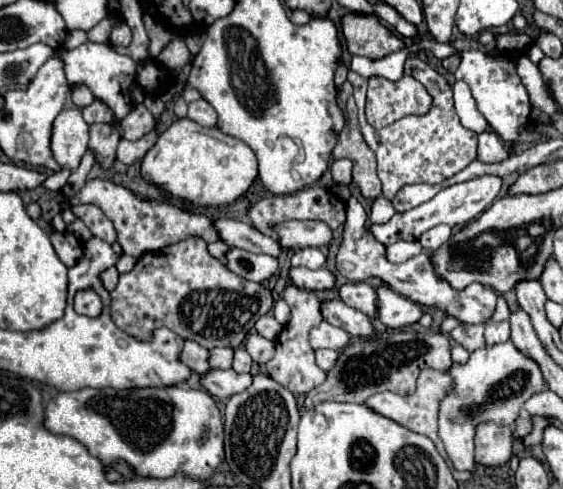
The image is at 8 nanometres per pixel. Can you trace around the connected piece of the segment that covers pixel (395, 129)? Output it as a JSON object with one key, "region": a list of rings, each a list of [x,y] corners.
{"region":[[[418,57],[406,59],[406,73],[418,79],[422,85],[426,85],[428,93],[434,97],[434,105],[430,113],[424,117],[404,117],[390,127],[374,129],[368,125],[364,117],[364,77],[356,75],[354,71],[348,71],[348,81],[354,87],[354,99],[358,105],[358,119],[360,119],[360,131],[366,139],[368,147],[376,153],[378,159],[378,177],[382,181],[382,195],[386,199],[394,199],[398,189],[410,183],[442,183],[446,177],[452,177],[460,169],[464,169],[470,161],[476,159],[476,145],[478,135],[466,127],[462,127],[452,101],[452,87],[440,75],[436,69],[432,69],[428,63],[424,63]]]}

